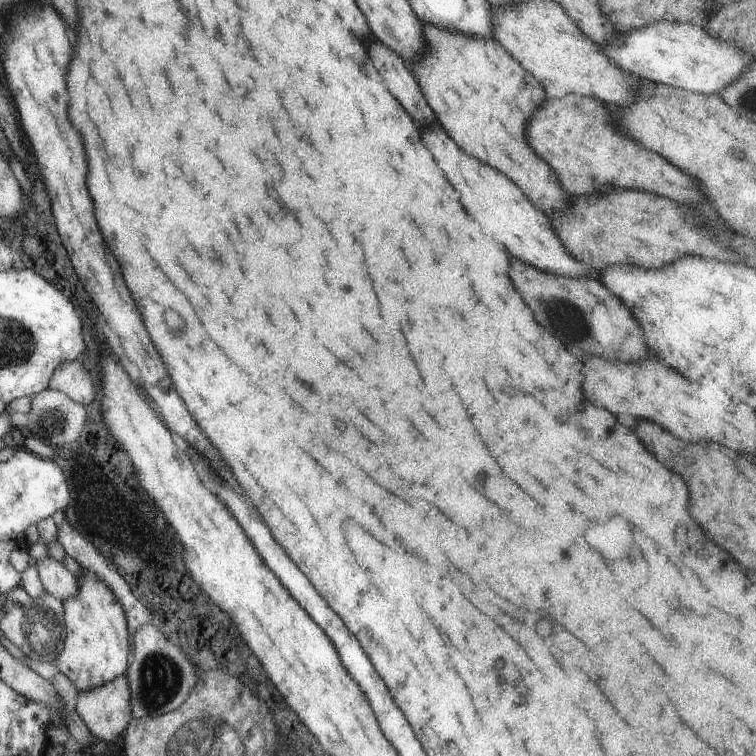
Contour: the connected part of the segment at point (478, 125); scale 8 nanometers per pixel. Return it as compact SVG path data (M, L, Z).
M421 22L423 38L426 42L424 52L410 64L413 78L417 80L425 102L435 112L437 122L445 128L445 132L453 138L453 142L469 152L473 158L497 168L509 180L513 180L523 194L531 200L531 204L541 212L555 212L565 206L565 192L559 188L557 178L541 158L533 154L533 150L525 144L523 126L525 116L533 112L533 108L543 100L544 89L538 80L533 78L495 38L479 38L472 35L461 35Z

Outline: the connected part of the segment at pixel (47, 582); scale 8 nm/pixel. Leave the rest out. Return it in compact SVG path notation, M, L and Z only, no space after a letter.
M49 555L36 560L35 570L44 590L59 602L77 592L78 584L75 576Z

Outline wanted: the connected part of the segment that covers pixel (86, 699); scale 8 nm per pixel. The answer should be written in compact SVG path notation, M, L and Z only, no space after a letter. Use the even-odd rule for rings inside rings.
M121 675L92 689L77 692L75 710L95 738L111 742L123 735L131 718L126 678Z

